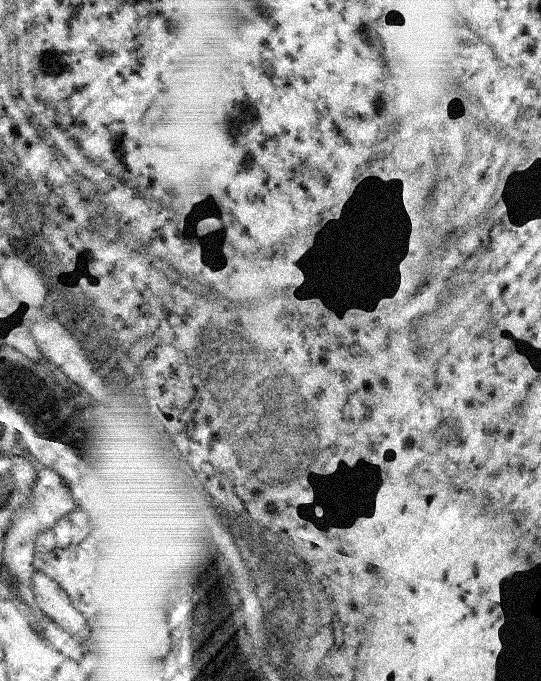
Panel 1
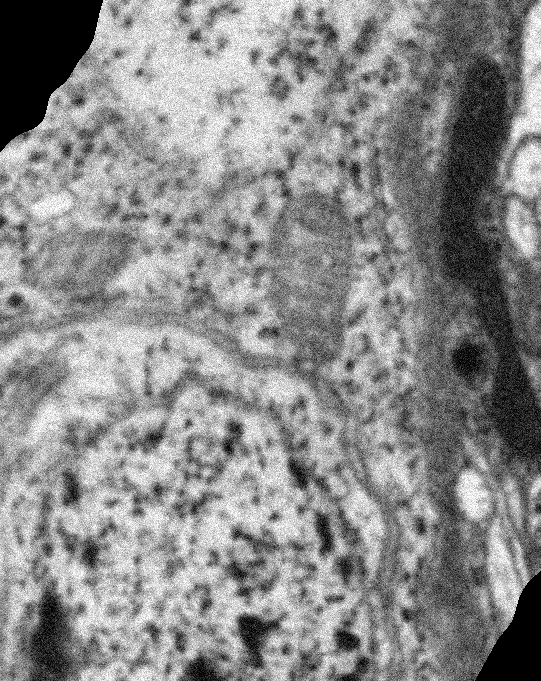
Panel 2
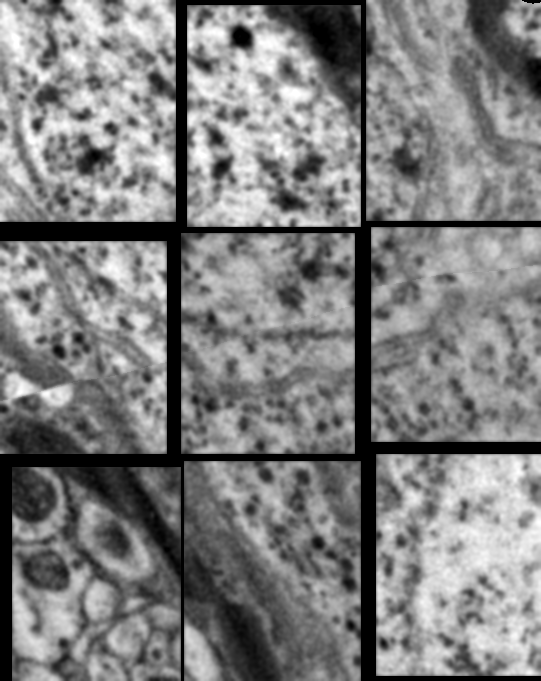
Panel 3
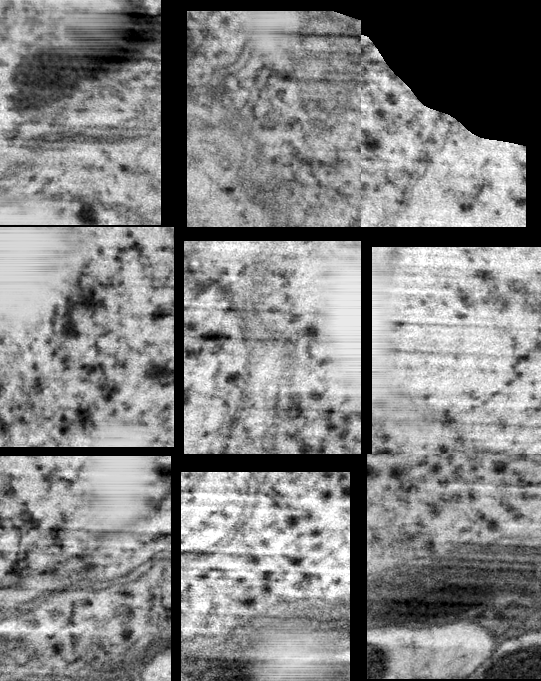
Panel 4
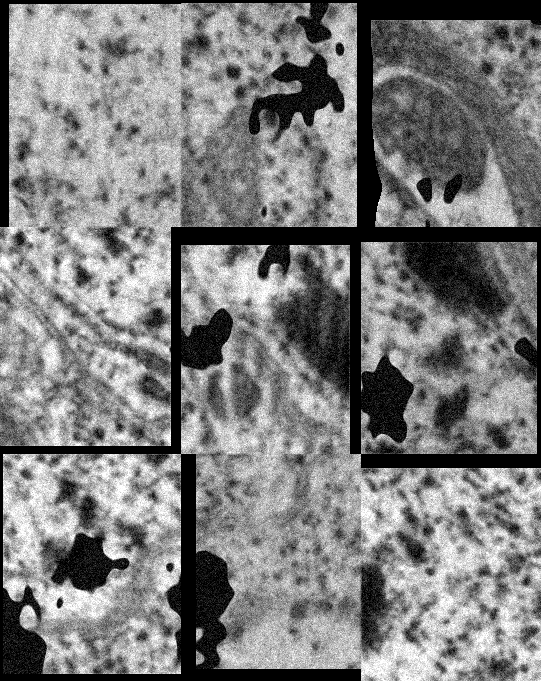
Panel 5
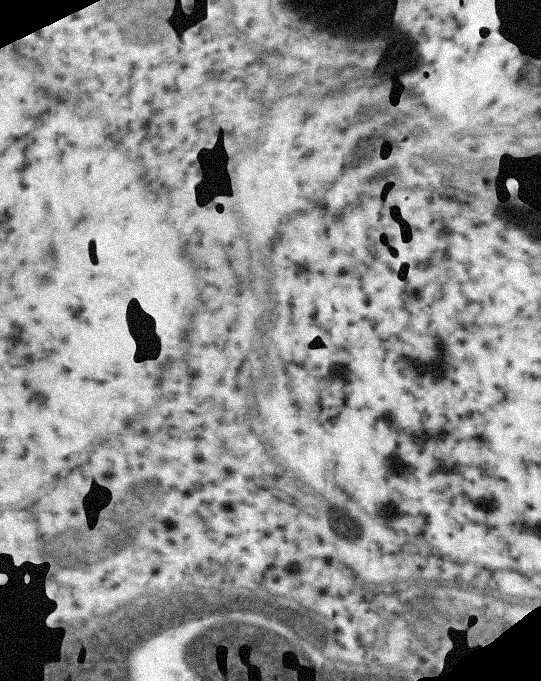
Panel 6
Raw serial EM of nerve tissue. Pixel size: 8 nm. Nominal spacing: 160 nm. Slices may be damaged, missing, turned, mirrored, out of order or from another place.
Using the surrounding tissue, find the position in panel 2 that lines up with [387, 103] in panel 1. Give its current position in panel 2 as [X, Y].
[51, 487]

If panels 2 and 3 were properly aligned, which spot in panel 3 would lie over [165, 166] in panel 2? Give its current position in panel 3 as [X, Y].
[540, 465]

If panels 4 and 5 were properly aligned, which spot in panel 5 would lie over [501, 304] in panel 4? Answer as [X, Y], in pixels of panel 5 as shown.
[119, 89]

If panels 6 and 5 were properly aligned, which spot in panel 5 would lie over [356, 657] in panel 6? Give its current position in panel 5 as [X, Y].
[19, 440]

